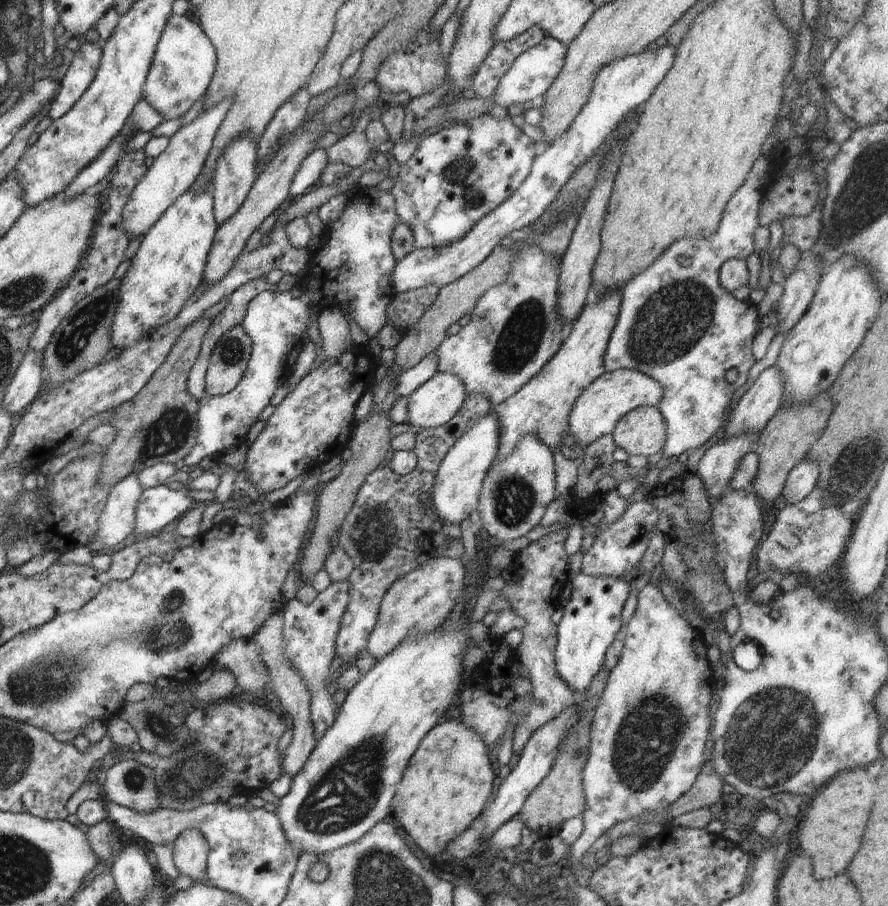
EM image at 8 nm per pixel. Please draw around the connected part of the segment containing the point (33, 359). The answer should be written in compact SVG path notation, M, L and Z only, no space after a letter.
M36 351L25 352L1 402L1 407L8 414L20 414L40 395L40 386L44 382L41 356L42 353Z

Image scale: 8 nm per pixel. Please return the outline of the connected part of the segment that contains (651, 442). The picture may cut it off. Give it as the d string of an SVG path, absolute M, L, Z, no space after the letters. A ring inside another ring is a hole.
M644 405L627 412L611 432L618 449L650 458L663 450L666 423L658 407Z

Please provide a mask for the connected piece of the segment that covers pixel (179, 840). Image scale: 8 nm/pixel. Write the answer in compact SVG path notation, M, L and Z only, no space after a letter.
M195 828L184 829L176 835L173 843L173 858L180 874L202 882L205 878L209 844Z

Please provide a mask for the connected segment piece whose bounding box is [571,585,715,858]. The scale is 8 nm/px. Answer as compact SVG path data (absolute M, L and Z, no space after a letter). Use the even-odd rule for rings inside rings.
M646 585L637 594L637 597L636 610L632 619L621 633L624 643L622 654L620 655L618 664L609 672L606 688L594 711L589 755L584 770L582 771L582 784L586 799L586 808L580 817L584 823L584 830L580 838L571 846L571 854L576 856L576 858L586 855L592 844L596 842L596 839L619 822L630 820L640 815L647 815L648 813L662 815L665 818L665 812L668 806L675 803L683 794L686 794L693 787L701 771L701 767L705 763L704 745L709 738L708 729L710 727L710 718L708 717L708 713L710 700L712 698L711 694L715 686L715 676L712 666L706 657L707 647L702 634L700 630L695 629L689 624L684 613L681 613L678 608L674 608L666 602L659 586L649 587Z

